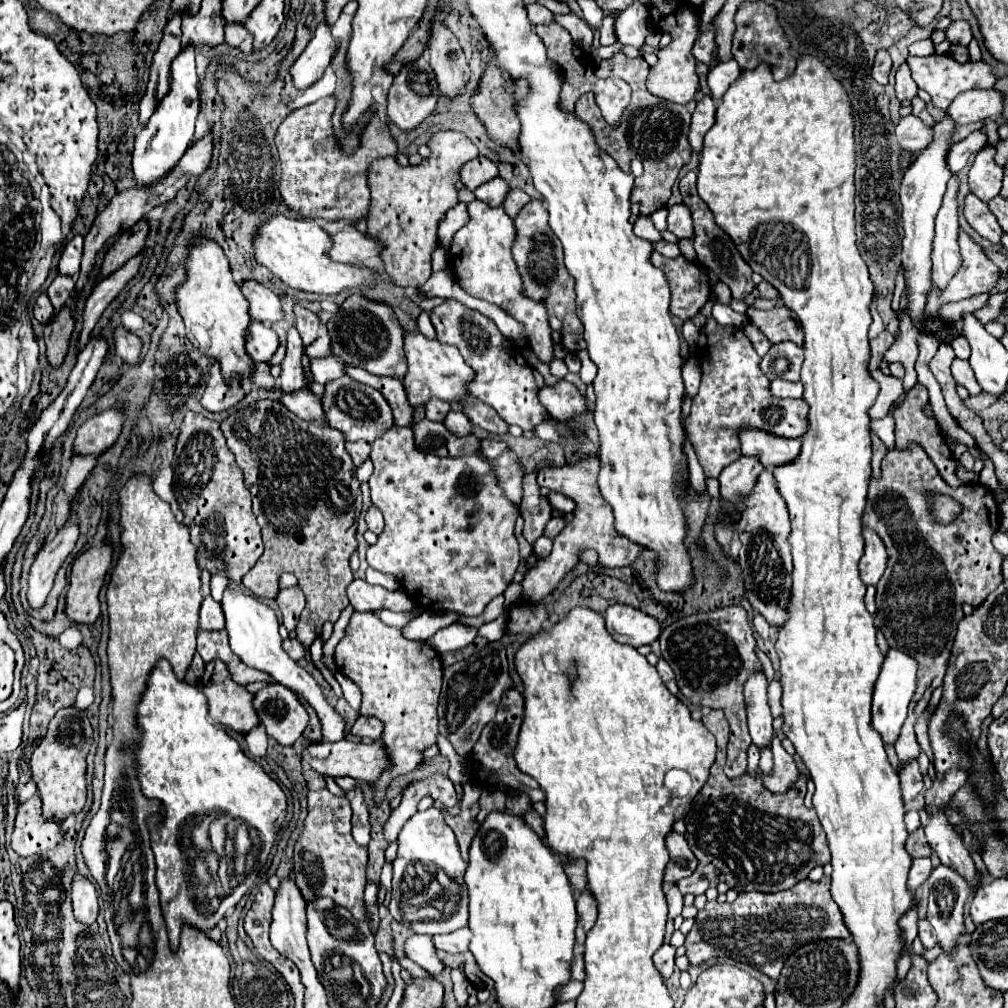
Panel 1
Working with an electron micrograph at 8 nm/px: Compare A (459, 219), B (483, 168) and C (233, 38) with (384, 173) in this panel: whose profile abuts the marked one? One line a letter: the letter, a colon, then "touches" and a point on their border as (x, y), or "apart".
A: touches (441, 220)
B: touches (464, 164)
C: apart

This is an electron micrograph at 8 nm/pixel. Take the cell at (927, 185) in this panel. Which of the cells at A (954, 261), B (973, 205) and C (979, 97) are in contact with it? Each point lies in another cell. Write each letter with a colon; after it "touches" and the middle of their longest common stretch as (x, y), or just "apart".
A: touches (934, 229)
B: apart
C: touches (952, 119)

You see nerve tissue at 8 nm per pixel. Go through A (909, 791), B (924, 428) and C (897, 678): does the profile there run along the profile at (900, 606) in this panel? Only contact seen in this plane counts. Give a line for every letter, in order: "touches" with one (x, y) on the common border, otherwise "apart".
A: touches (905, 764)
B: touches (930, 460)
C: touches (915, 690)

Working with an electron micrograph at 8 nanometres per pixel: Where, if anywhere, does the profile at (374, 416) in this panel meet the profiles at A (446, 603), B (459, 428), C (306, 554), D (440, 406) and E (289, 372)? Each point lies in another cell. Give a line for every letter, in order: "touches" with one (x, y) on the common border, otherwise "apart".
A: touches (384, 433)
B: apart
C: touches (338, 430)
D: apart
E: apart

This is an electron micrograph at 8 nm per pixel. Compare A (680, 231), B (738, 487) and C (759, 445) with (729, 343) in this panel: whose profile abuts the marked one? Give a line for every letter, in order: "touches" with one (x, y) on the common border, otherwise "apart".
A: apart
B: touches (729, 464)
C: touches (762, 430)

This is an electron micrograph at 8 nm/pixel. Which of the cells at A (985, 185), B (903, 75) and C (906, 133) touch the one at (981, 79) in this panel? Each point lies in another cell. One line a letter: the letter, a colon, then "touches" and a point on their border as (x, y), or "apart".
A: apart
B: touches (912, 75)
C: apart

